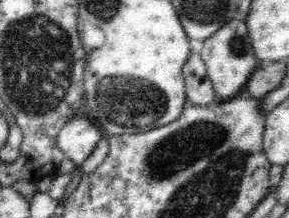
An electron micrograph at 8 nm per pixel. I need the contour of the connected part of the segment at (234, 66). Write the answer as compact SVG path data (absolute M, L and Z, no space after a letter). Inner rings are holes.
M235 18L228 21L221 29L217 29L211 37L207 37L202 43L197 45L200 59L205 63L209 79L213 82L213 90L220 97L220 100L235 98L241 95L245 88L245 83L249 81L249 76L259 67L253 52L253 40L249 39L249 30L245 18Z

